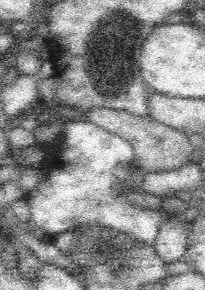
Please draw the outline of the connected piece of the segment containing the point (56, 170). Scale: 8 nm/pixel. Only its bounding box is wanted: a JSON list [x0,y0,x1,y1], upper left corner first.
[26,120,170,245]

